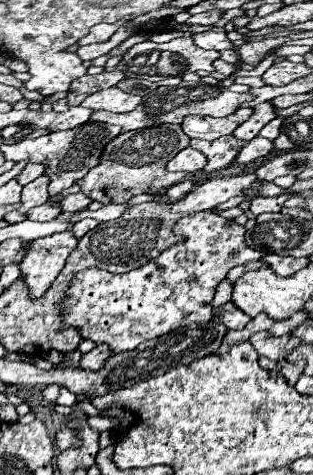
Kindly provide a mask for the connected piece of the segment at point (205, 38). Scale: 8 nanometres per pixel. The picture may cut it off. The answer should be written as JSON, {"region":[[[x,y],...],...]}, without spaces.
{"region":[[[212,26],[210,30],[200,32],[200,34],[192,34],[192,40],[202,50],[218,50],[218,52],[222,52],[222,50],[234,48],[234,44],[226,36],[226,30],[218,28],[218,26]]]}

